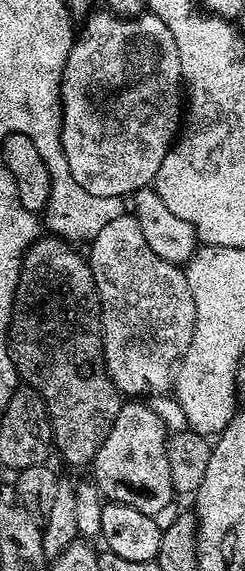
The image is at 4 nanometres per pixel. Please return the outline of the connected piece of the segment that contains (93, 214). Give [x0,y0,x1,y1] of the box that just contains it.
[23,119,127,245]

